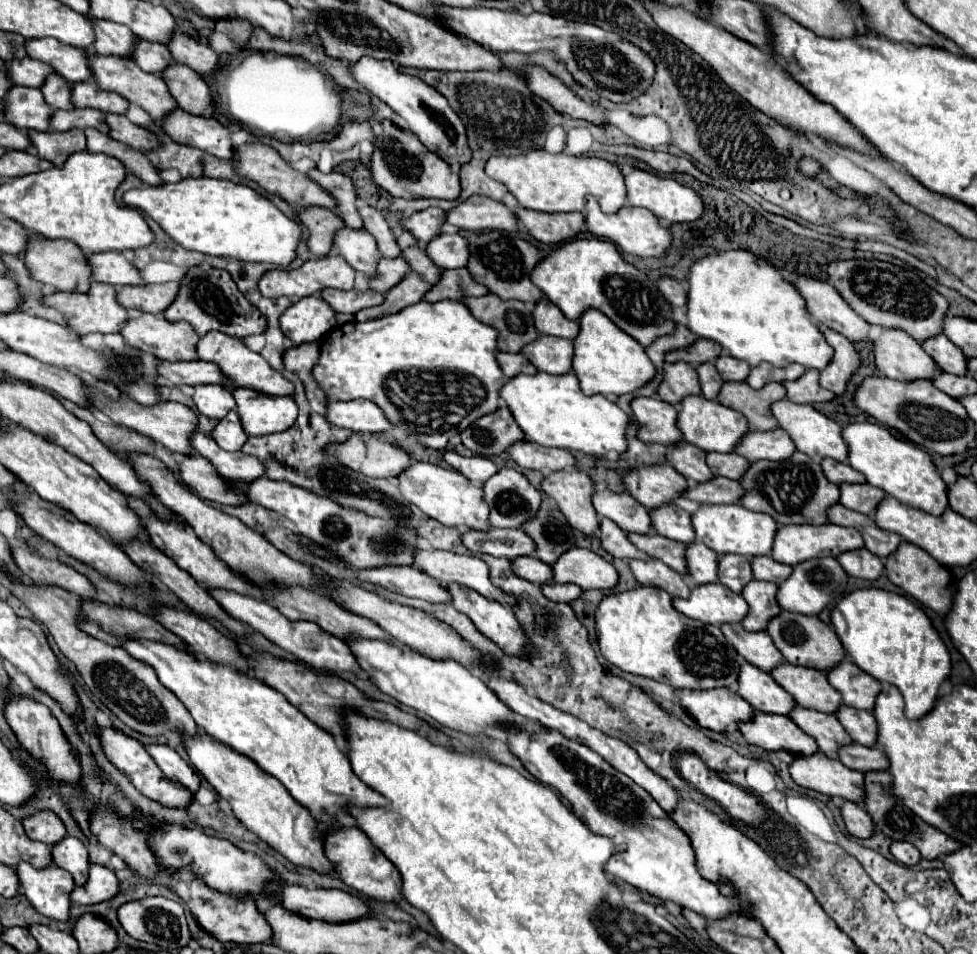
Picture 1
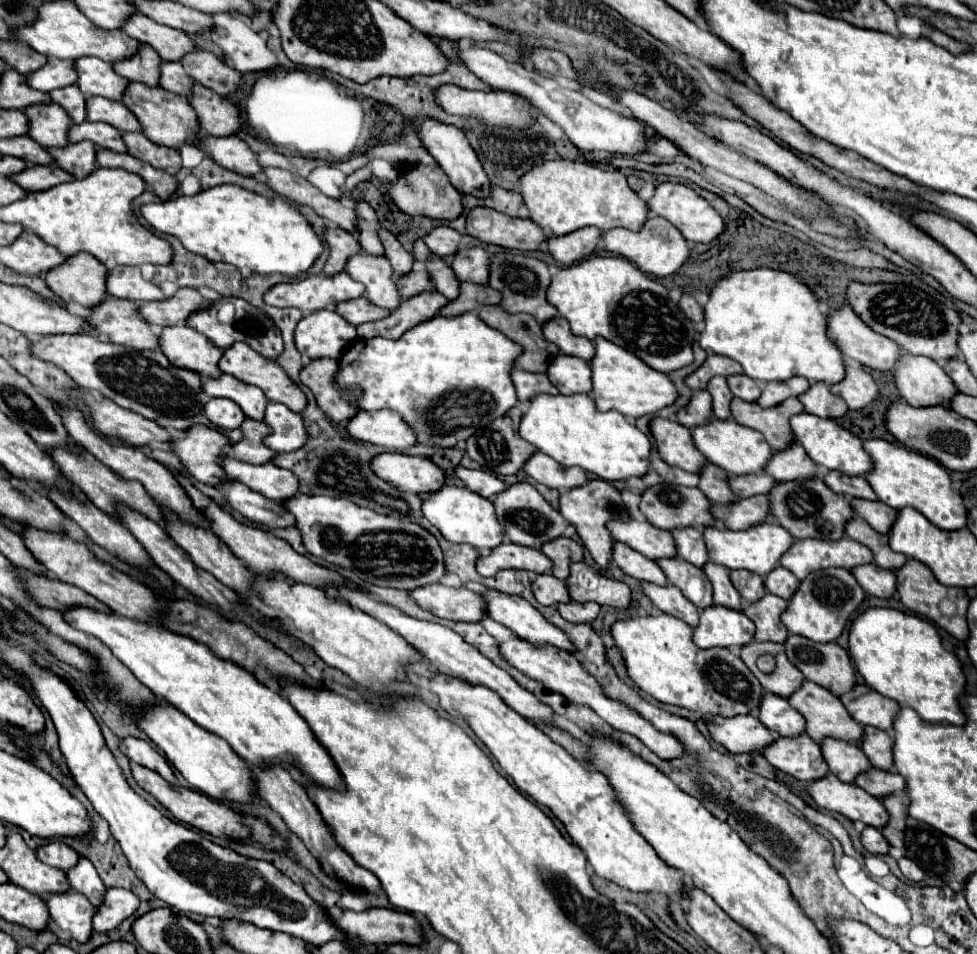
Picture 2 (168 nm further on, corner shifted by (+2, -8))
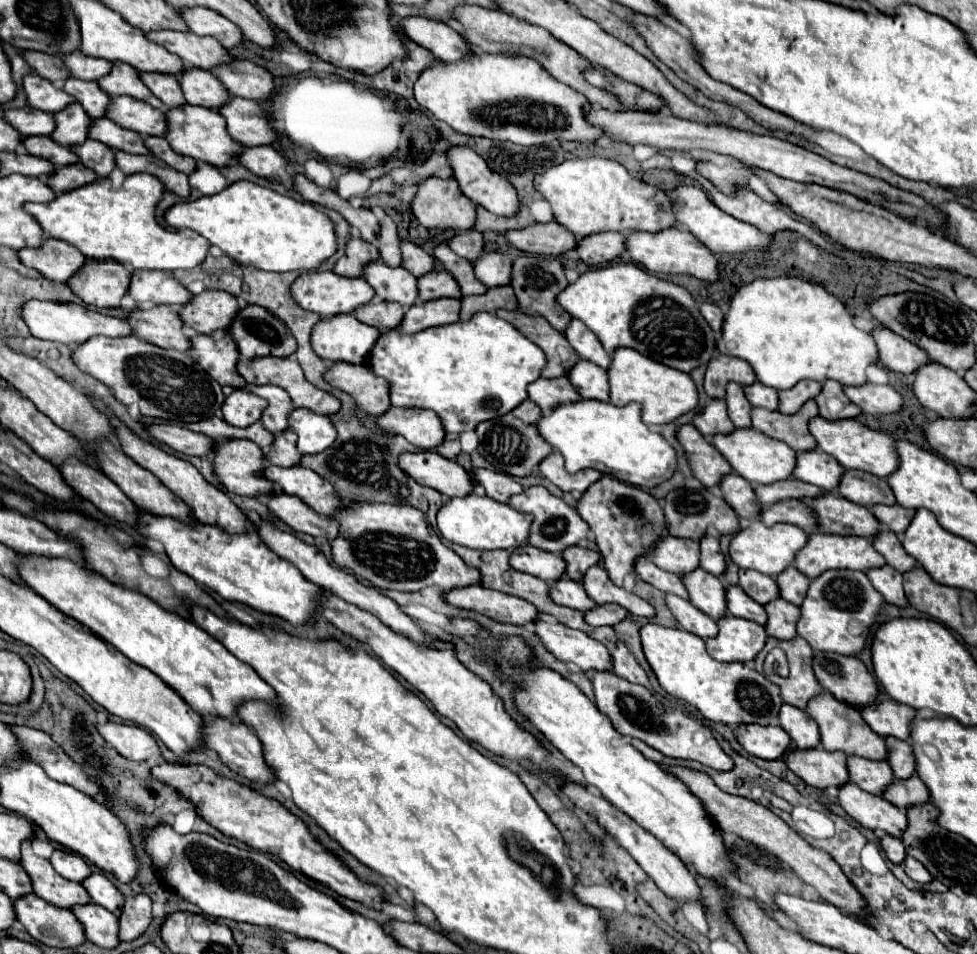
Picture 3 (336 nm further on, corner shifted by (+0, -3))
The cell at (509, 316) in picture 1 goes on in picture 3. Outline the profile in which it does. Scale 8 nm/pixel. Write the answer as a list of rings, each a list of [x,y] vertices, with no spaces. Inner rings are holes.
[[[499,309],[495,315],[511,323],[529,341],[533,341],[543,349],[547,357],[547,367],[543,369],[541,377],[547,377],[547,379],[563,377],[579,361],[579,355],[575,353],[575,349],[571,349],[563,333],[553,329],[545,317],[531,317],[521,311],[505,311],[505,309]]]

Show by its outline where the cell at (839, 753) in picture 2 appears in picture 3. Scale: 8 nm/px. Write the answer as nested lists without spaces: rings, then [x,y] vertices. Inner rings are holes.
[[[849,757],[849,775],[855,785],[871,795],[883,795],[883,789],[895,781],[887,761],[869,761],[863,757]]]

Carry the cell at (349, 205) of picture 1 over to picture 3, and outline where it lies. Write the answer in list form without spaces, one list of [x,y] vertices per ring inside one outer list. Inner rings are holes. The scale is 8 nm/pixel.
[[[385,217],[385,223],[381,227],[383,231],[379,233],[379,239],[377,239],[377,245],[379,245],[379,253],[381,253],[381,259],[385,265],[391,265],[391,267],[401,267],[401,253],[399,253],[399,235],[397,235],[397,225],[393,223],[391,217]]]

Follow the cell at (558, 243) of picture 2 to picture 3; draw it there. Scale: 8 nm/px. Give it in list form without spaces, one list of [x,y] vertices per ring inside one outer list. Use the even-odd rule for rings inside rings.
[[[597,233],[597,235],[589,235],[585,237],[579,245],[577,245],[577,253],[581,257],[581,261],[585,261],[591,267],[599,267],[605,265],[617,257],[621,257],[621,253],[625,251],[625,235],[621,233]]]

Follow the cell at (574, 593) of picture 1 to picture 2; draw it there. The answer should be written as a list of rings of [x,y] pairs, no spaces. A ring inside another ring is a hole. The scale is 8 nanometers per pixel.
[[[565,602],[565,604],[557,604],[559,614],[567,620],[567,622],[591,622],[595,620],[597,612],[599,612],[599,604],[597,602]]]

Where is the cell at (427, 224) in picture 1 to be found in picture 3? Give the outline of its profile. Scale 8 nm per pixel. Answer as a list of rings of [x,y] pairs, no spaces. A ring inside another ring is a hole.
[[[471,229],[471,231],[461,231],[461,233],[457,233],[447,245],[449,245],[457,255],[461,255],[461,257],[469,259],[471,263],[475,263],[475,261],[481,257],[481,253],[483,253],[485,241],[483,241],[483,235],[481,235],[479,231]]]

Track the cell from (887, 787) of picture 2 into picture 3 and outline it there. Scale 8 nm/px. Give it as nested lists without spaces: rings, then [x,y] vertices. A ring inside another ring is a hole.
[[[913,775],[911,779],[899,779],[895,781],[883,795],[889,803],[895,803],[901,809],[907,809],[907,805],[923,805],[923,801],[929,799],[929,789],[923,785],[923,781]]]

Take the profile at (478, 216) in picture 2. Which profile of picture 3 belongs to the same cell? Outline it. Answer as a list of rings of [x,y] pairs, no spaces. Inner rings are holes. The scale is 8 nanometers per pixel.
[[[555,221],[537,223],[521,231],[507,231],[505,235],[509,243],[519,251],[535,255],[561,255],[577,247],[577,239],[573,237],[573,233],[569,233],[569,229]]]

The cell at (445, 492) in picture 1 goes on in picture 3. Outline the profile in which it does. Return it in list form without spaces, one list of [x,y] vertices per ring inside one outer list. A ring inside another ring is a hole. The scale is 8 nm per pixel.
[[[467,495],[463,499],[455,497],[437,513],[437,527],[441,535],[457,545],[469,547],[469,549],[517,549],[519,545],[527,543],[529,529],[531,529],[531,515],[525,515],[521,511],[515,511],[509,505],[491,501],[489,497],[479,495]]]

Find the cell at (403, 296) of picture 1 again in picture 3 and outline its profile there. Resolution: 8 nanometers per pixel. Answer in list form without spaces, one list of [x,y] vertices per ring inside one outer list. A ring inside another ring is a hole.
[[[435,299],[423,305],[413,305],[411,309],[407,309],[405,319],[397,331],[411,335],[429,327],[455,323],[459,321],[459,305],[461,301],[457,299]]]

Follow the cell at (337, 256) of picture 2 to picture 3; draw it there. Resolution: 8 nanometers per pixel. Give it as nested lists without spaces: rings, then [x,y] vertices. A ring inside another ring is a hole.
[[[353,237],[347,245],[347,255],[337,261],[333,271],[343,277],[363,277],[363,267],[377,259],[379,259],[377,245]]]

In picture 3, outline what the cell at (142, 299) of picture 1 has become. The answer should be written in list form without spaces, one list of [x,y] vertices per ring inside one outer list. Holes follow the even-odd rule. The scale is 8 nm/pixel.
[[[203,291],[195,295],[191,303],[183,305],[181,319],[187,327],[203,335],[213,335],[217,331],[227,331],[235,313],[239,313],[237,297],[225,291]]]

